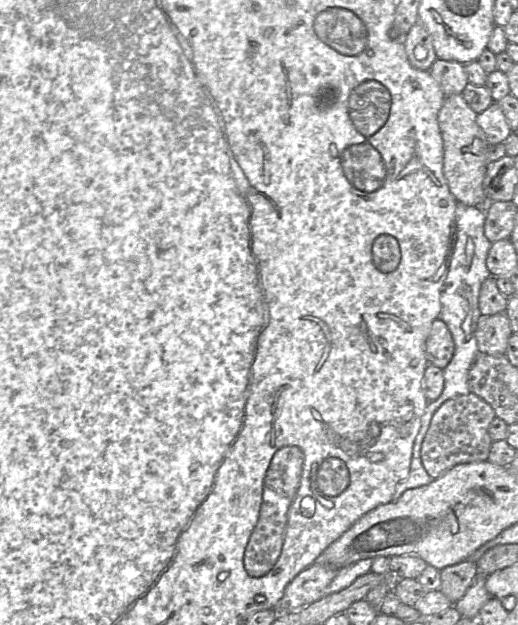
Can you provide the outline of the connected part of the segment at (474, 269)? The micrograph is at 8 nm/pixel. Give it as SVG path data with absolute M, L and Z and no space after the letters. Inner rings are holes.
M457 202L456 241L448 273L442 286L441 311L439 315L439 318L446 323L451 332L454 341L454 353L448 365L442 369L444 373L444 387L441 395L436 400L428 402L421 417L421 426L413 444L409 475L397 485L392 502L397 501L406 490L428 485L434 480L423 467L421 459L422 442L428 431L432 416L445 401L470 393L469 370L479 354L476 339L477 324L481 316L479 293L483 282L491 276L486 265L486 259L492 243L484 234L484 223L484 207L467 206Z

